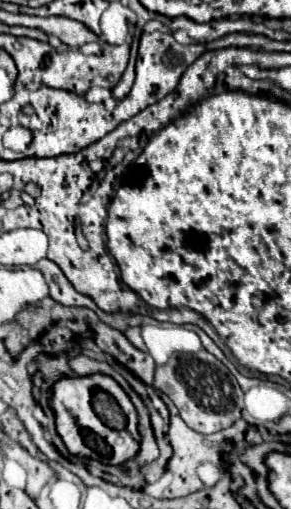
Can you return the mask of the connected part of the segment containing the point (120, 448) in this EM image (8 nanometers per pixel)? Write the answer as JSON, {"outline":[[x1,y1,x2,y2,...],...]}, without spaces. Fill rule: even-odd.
{"outline":[[89,374,89,376,61,376,53,386,51,386,51,398,49,398,49,406,55,412,55,420,57,420,57,432,63,438,65,446,69,448,71,454,77,456,87,456,99,462,107,462,107,464,121,464,127,458,133,458,139,450,139,430,137,430,137,410,133,406,133,402,129,400,129,396,125,394,125,390,111,378,105,374],[93,388,101,388,105,392,109,392,117,404,121,406,121,410,127,416,127,426,125,430,113,430,109,426,105,426,99,416,93,412,91,408,91,396,93,396]]}

